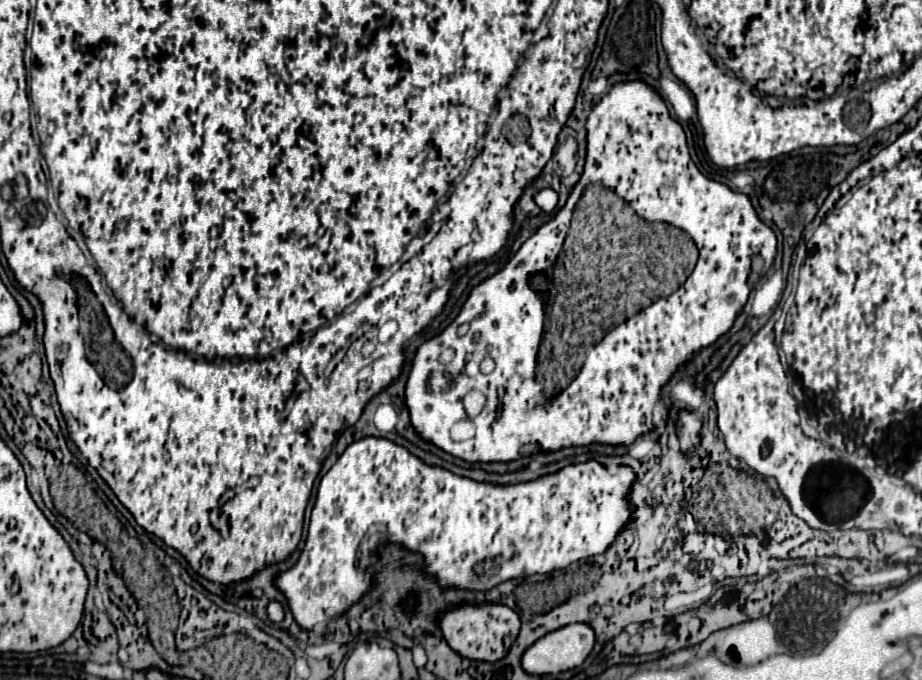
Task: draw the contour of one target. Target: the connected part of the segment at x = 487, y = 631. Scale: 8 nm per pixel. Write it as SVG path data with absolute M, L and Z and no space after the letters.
M460 605L438 615L440 631L446 643L466 659L472 661L500 661L514 643L520 631L518 615L506 605Z

